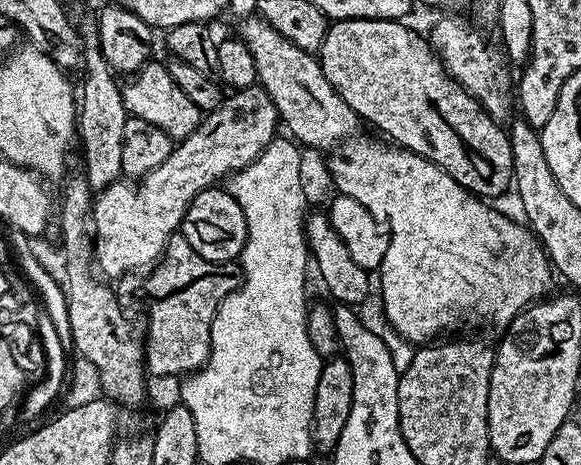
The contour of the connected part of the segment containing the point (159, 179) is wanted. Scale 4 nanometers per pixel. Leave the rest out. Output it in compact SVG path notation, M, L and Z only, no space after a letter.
M260 85L243 87L235 90L233 93L227 94L225 98L223 98L221 105L218 106L216 110L209 112L209 114L203 118L202 124L200 124L200 126L196 128L196 130L191 133L187 139L181 140L181 142L175 146L174 151L164 161L164 165L156 165L156 169L152 169L152 173L141 176L137 181L119 181L112 185L108 185L104 190L97 192L94 200L94 210L92 212L94 217L94 263L96 264L97 270L101 272L103 276L106 276L122 275L125 271L138 271L141 267L143 267L143 269L153 267L154 264L161 259L162 250L164 250L170 238L175 235L179 228L181 228L184 213L188 209L188 205L192 205L192 201L196 197L196 193L200 193L204 189L221 184L223 182L221 179L224 178L225 175L230 175L233 171L242 171L249 165L249 163L250 166L257 164L259 153L261 153L261 151L265 149L273 139L275 139L277 131L274 130L276 130L277 127L280 127L278 110L276 109L276 105L272 101L270 94Z

